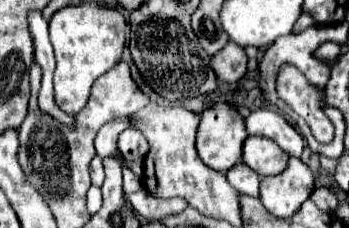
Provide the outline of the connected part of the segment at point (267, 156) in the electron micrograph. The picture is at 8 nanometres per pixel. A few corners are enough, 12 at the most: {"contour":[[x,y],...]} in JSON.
{"contour":[[249,136],[243,162],[261,176],[275,176],[289,154],[273,140]]}

